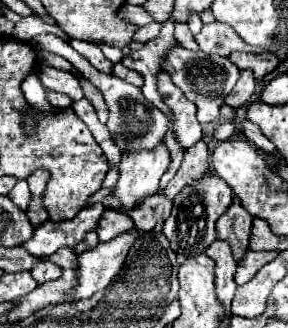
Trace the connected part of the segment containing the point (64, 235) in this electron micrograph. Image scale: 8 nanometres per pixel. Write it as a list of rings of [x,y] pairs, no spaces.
[[[94,204],[72,220],[62,220],[62,222],[52,222],[46,220],[44,224],[34,228],[34,234],[30,240],[26,240],[22,246],[32,254],[32,256],[52,256],[58,248],[74,248],[80,238],[84,238],[84,230],[96,228],[96,222],[100,220],[100,214],[106,206],[104,204]]]

